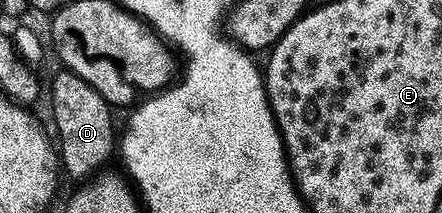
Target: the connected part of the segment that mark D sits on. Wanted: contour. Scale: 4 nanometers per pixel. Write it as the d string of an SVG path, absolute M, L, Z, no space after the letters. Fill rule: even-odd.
M58 70L55 74L54 81L48 84L48 96L49 92L50 104L54 107L54 128L59 136L56 148L60 153L61 167L65 175L67 172L72 179L78 180L74 182L89 181L107 167L110 155L116 152L116 128L114 132L111 105L95 88L88 86L84 78L65 70Z

